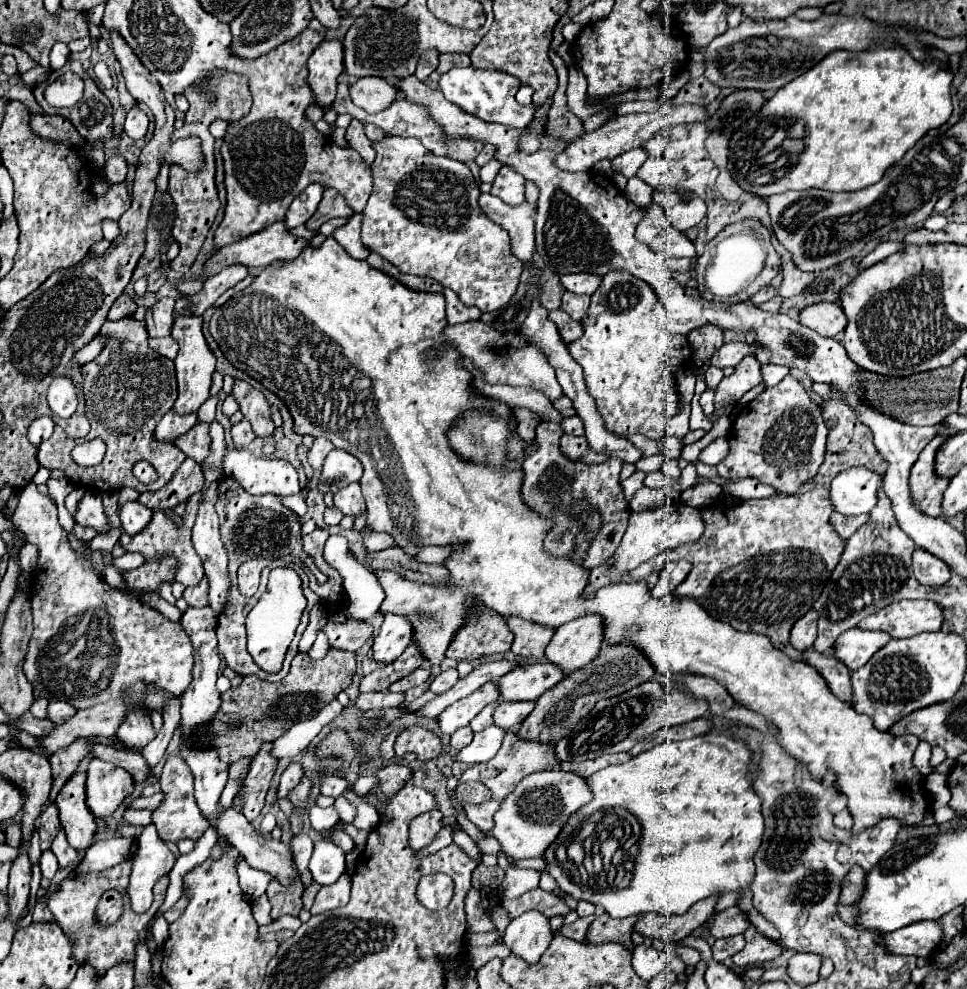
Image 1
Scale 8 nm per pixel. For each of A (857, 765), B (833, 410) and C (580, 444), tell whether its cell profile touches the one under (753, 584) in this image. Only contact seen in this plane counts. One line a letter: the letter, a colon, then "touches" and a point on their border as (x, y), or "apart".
A: touches (737, 628)
B: touches (821, 485)
C: apart

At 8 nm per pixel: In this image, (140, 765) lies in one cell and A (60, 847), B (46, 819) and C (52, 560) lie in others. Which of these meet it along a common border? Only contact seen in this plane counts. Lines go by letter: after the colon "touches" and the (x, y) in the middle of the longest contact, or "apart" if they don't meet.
A: apart
B: apart
C: touches (132, 748)

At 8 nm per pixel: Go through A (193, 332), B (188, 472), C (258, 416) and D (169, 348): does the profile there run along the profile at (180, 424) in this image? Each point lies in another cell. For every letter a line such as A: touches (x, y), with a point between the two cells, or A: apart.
A: touches (181, 414)
B: apart
C: apart
D: apart

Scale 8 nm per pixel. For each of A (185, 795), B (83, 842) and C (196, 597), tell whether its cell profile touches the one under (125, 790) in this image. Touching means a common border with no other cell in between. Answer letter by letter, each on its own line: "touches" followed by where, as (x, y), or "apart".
A: apart
B: touches (85, 798)
C: apart

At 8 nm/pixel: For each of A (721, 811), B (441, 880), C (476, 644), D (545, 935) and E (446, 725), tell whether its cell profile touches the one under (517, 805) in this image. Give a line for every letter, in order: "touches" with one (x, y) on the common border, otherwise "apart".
A: touches (571, 815)
B: apart
C: apart
D: apart
E: apart

